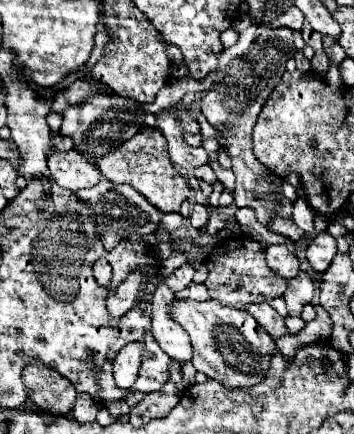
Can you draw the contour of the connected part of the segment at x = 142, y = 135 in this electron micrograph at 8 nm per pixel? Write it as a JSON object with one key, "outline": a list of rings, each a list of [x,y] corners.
{"outline":[[[157,129],[139,131],[133,139],[125,141],[121,147],[107,153],[105,157],[95,159],[93,163],[99,167],[103,177],[107,177],[113,183],[129,183],[151,205],[155,205],[163,213],[177,213],[181,209],[181,203],[185,199],[189,199],[189,195],[191,195],[187,179],[171,163],[169,153],[167,153],[167,141],[165,141],[163,133]]]}

